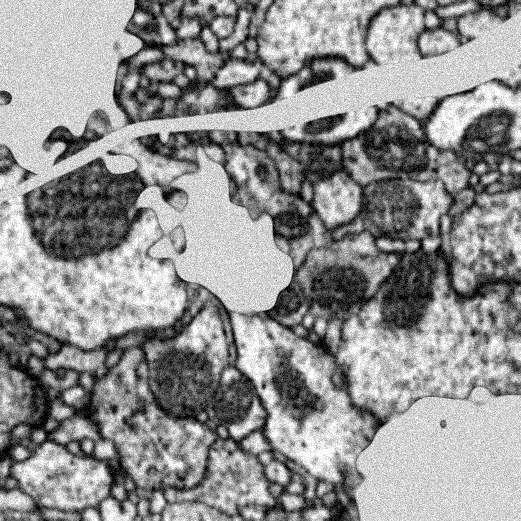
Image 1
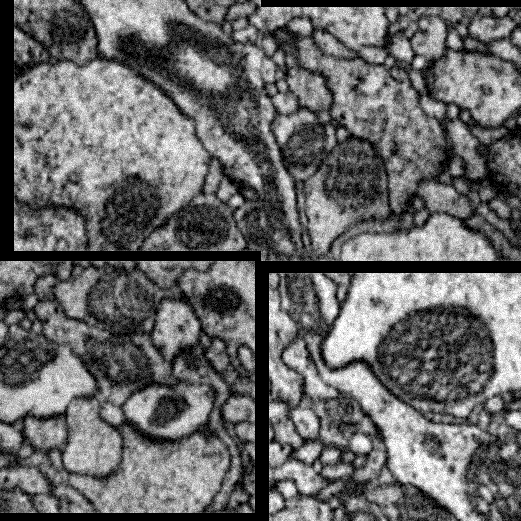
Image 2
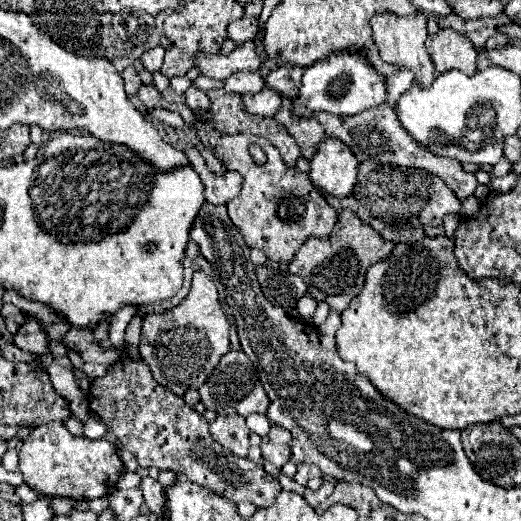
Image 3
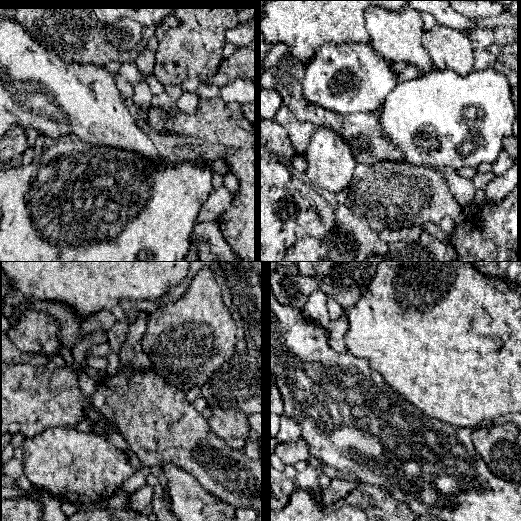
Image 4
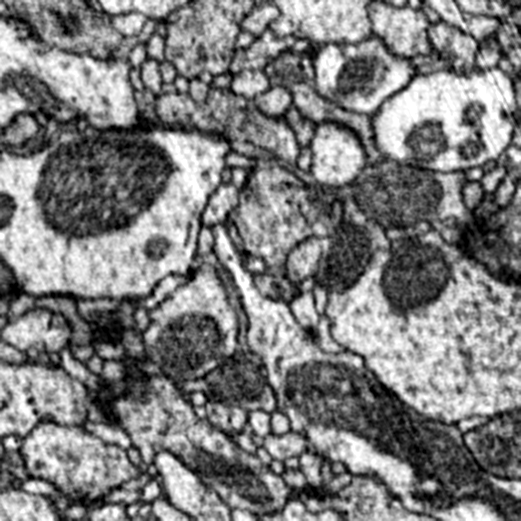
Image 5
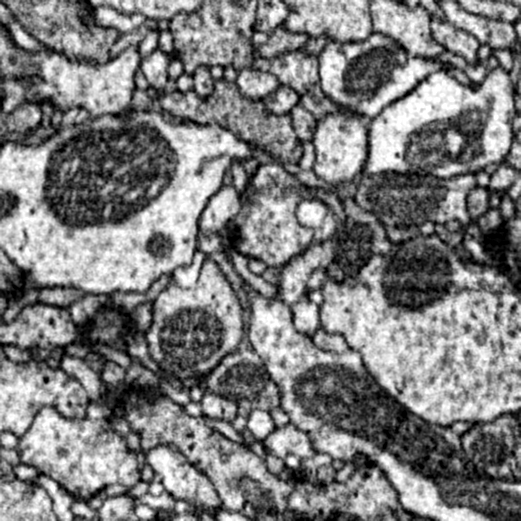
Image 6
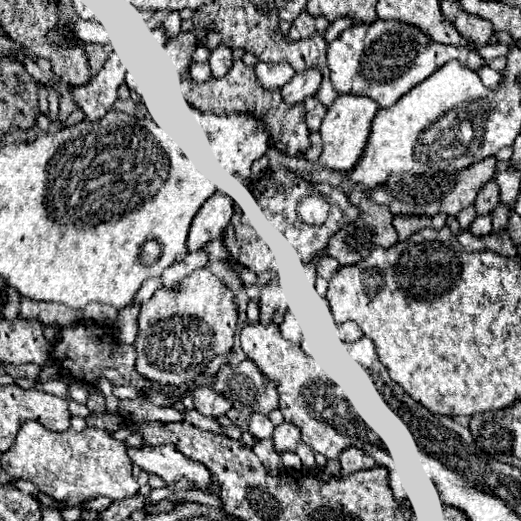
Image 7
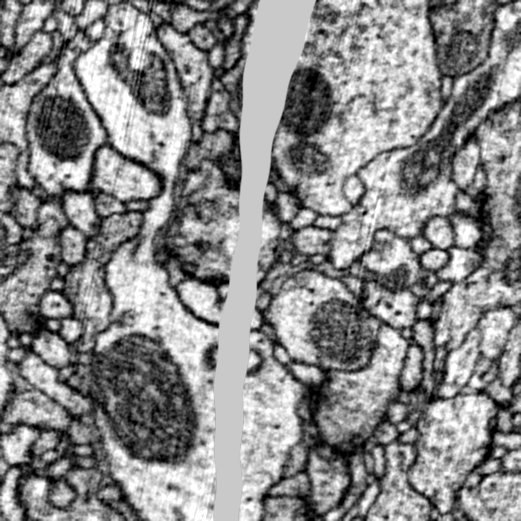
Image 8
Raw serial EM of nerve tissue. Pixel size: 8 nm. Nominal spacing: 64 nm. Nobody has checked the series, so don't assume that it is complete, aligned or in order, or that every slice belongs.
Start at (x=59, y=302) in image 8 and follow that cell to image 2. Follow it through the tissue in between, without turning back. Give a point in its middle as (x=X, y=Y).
(x=307, y=424)

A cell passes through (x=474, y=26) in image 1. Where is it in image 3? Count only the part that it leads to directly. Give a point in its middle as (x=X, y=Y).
(x=515, y=58)

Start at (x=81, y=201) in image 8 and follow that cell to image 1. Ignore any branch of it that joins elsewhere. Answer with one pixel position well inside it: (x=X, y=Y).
(x=251, y=97)

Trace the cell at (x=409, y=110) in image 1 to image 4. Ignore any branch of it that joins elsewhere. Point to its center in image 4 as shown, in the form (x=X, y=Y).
(x=396, y=35)

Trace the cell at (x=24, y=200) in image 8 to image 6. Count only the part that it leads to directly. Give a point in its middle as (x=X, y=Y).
(x=281, y=41)

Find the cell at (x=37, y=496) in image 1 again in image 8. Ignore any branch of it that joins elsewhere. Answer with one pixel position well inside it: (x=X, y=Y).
(x=452, y=438)

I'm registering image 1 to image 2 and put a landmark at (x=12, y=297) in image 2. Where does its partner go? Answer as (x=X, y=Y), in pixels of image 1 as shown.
(x=499, y=195)

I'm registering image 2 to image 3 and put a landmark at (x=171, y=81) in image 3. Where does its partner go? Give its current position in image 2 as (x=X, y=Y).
(x=338, y=461)

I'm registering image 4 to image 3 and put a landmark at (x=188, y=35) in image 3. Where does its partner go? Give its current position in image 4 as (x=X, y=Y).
(x=181, y=44)

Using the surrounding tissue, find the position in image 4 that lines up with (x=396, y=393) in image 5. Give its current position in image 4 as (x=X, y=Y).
(x=406, y=394)

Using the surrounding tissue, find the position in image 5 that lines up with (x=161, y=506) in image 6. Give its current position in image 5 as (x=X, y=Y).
(x=165, y=508)

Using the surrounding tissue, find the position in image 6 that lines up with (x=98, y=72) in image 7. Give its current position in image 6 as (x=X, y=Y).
(x=112, y=63)

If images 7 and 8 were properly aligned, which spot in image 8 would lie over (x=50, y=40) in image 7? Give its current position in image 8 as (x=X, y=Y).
(x=17, y=450)

